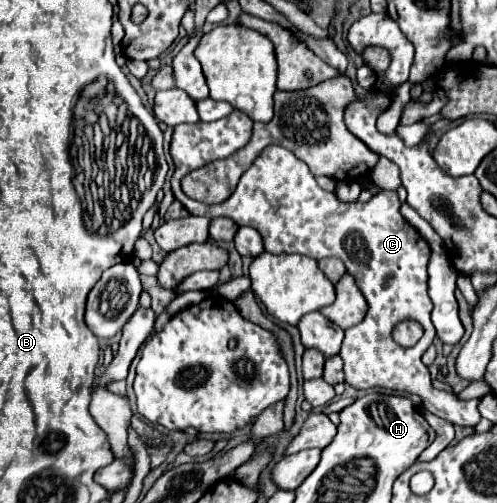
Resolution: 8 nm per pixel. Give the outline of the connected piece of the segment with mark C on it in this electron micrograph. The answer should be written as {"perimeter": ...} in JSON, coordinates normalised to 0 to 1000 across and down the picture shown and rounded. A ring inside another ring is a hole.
{"perimeter":[[[469,221],[461,233],[433,245],[388,245],[356,249],[344,272],[344,312],[348,312],[348,352],[344,380],[352,396],[384,423],[400,431],[465,431],[477,447],[501,447],[517,455],[533,479],[533,499],[541,503],[602,503],[630,515],[682,511],[698,543],[706,543],[742,602],[734,634],[694,658],[686,686],[686,710],[694,718],[694,761],[710,773],[795,773],[811,781],[835,781],[851,789],[859,817],[911,845],[956,849],[968,833],[960,801],[964,793],[928,797],[915,781],[879,777],[867,765],[863,734],[851,726],[847,706],[875,674],[875,650],[867,642],[871,602],[859,586],[859,519],[863,487],[847,475],[839,455],[823,447],[803,423],[803,392],[795,380],[763,380],[746,400],[690,404],[674,384],[650,380],[622,332],[606,324],[581,296],[561,288],[541,288],[505,332],[485,348],[469,388],[437,408],[412,408],[404,400],[380,396],[364,380],[364,352],[388,336],[412,328],[412,320],[457,316],[461,304],[485,296],[507,268],[509,241],[489,221]],[[831,634],[851,650],[851,670],[831,690],[807,690],[791,678],[791,654],[815,638]]]}

